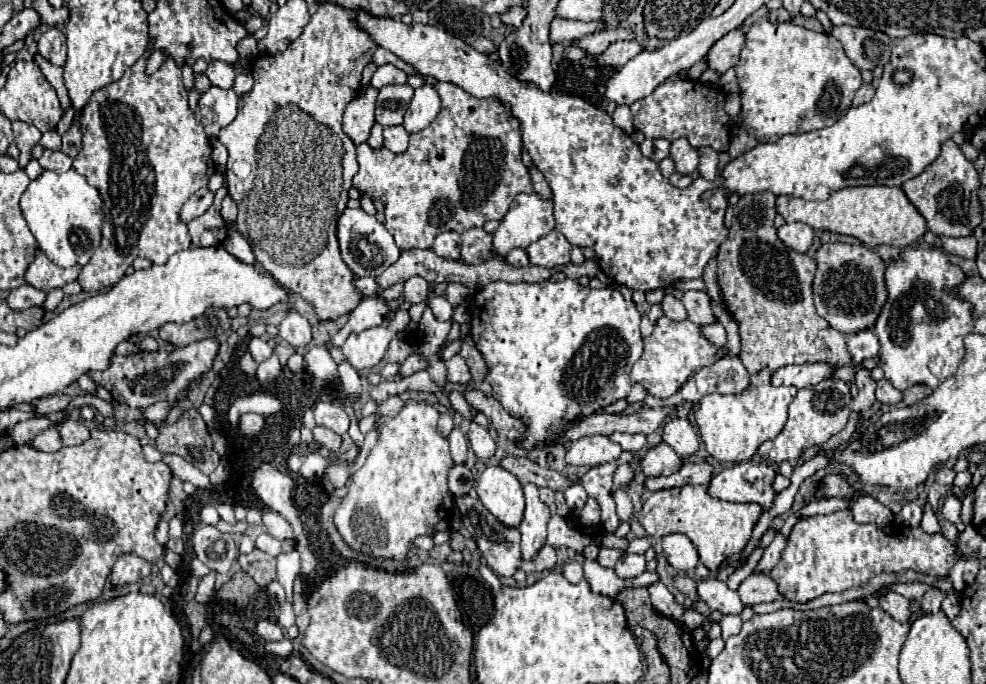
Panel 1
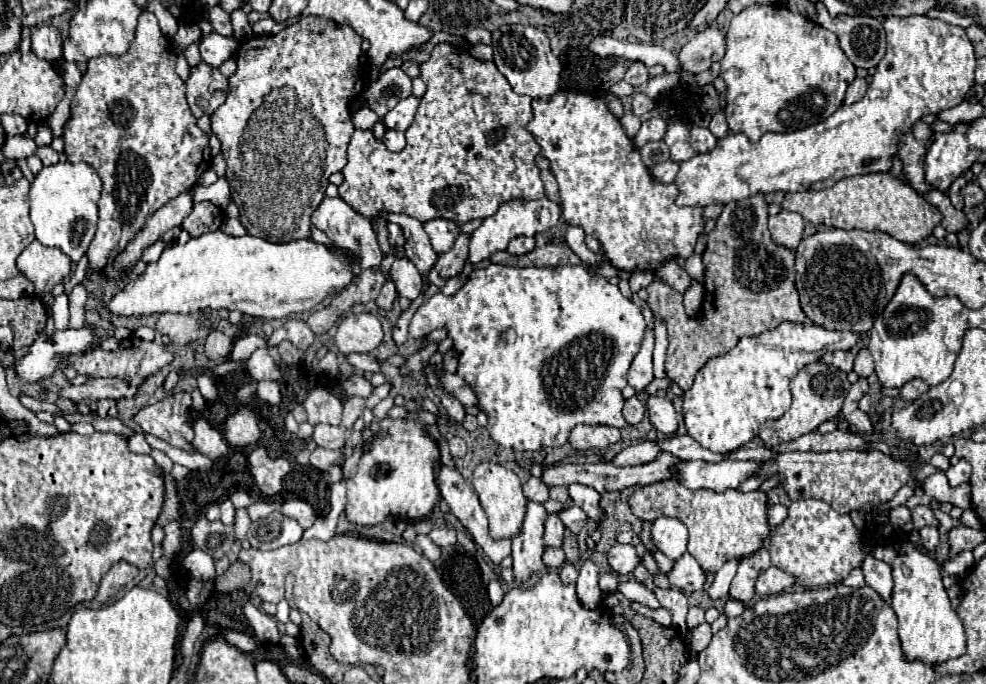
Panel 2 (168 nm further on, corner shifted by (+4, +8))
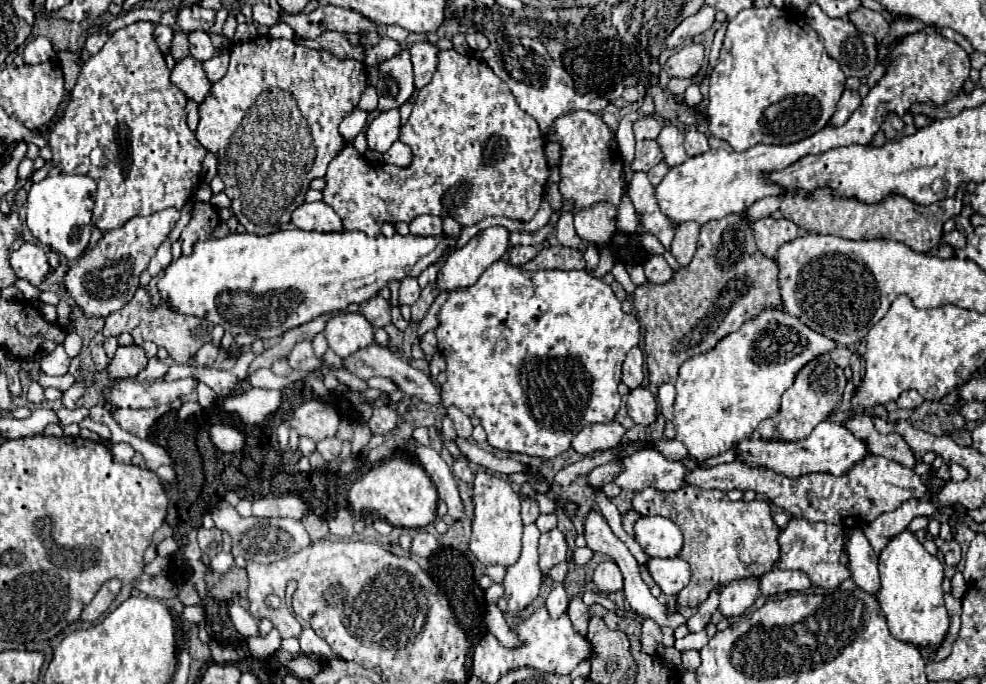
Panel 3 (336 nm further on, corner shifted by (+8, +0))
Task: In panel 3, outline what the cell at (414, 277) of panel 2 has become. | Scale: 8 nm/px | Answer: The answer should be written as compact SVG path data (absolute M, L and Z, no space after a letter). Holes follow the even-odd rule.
M405 278L401 282L401 290L399 290L399 304L409 304L411 306L411 304L417 302L419 294L421 294L421 288L419 288L417 280L415 278Z

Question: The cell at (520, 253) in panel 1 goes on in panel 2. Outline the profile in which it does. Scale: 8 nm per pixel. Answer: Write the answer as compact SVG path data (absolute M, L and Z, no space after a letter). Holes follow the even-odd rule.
M519 236L519 238L513 238L507 246L507 252L513 254L513 256L521 256L521 254L527 254L535 248L535 238L527 238L527 236Z

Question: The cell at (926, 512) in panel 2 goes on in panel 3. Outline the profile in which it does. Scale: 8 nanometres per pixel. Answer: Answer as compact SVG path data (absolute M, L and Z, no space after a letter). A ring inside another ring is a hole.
M933 538L935 540L935 544L937 544L937 548L945 554L945 562L949 564L949 566L955 566L959 560L961 560L961 546L955 542L955 540L949 540L949 542L945 542L945 540L941 540L941 538Z

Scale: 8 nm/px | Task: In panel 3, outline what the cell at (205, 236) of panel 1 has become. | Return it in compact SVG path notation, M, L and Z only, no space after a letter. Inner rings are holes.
M195 202L191 212L191 222L181 232L181 244L183 244L183 256L189 256L193 252L195 242L209 240L213 236L215 226L219 224L219 214L211 204Z

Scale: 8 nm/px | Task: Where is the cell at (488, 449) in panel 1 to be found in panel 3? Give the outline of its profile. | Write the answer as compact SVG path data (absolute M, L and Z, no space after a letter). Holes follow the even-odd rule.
M451 406L451 408L447 408L447 416L453 420L453 426L455 426L459 438L469 438L471 436L473 426L471 426L471 420L469 420L467 414L463 414L459 408Z

